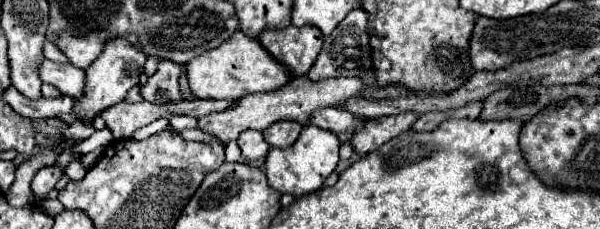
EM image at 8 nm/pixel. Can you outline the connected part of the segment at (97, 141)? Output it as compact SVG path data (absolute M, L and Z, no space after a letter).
M101 129L101 131L95 131L89 139L85 139L85 141L81 141L81 143L73 145L73 147L71 147L71 153L75 153L75 155L87 155L87 153L95 151L97 147L109 145L111 141L113 141L113 133L111 133L109 129Z

